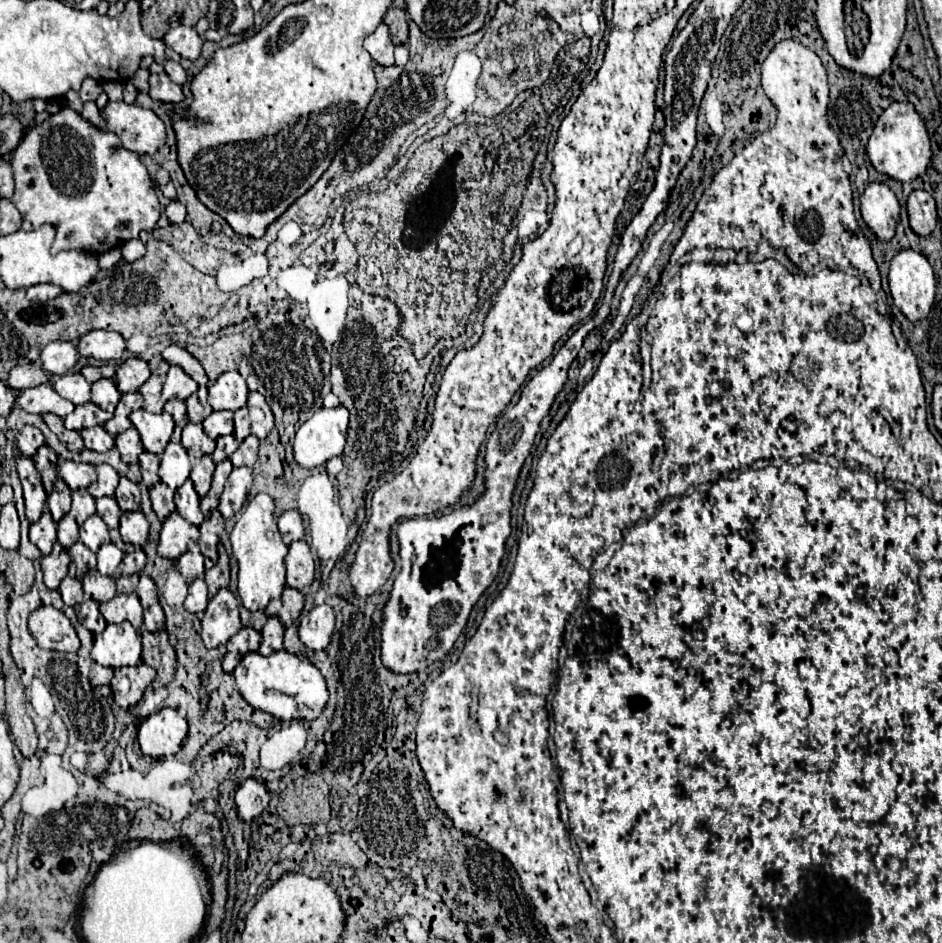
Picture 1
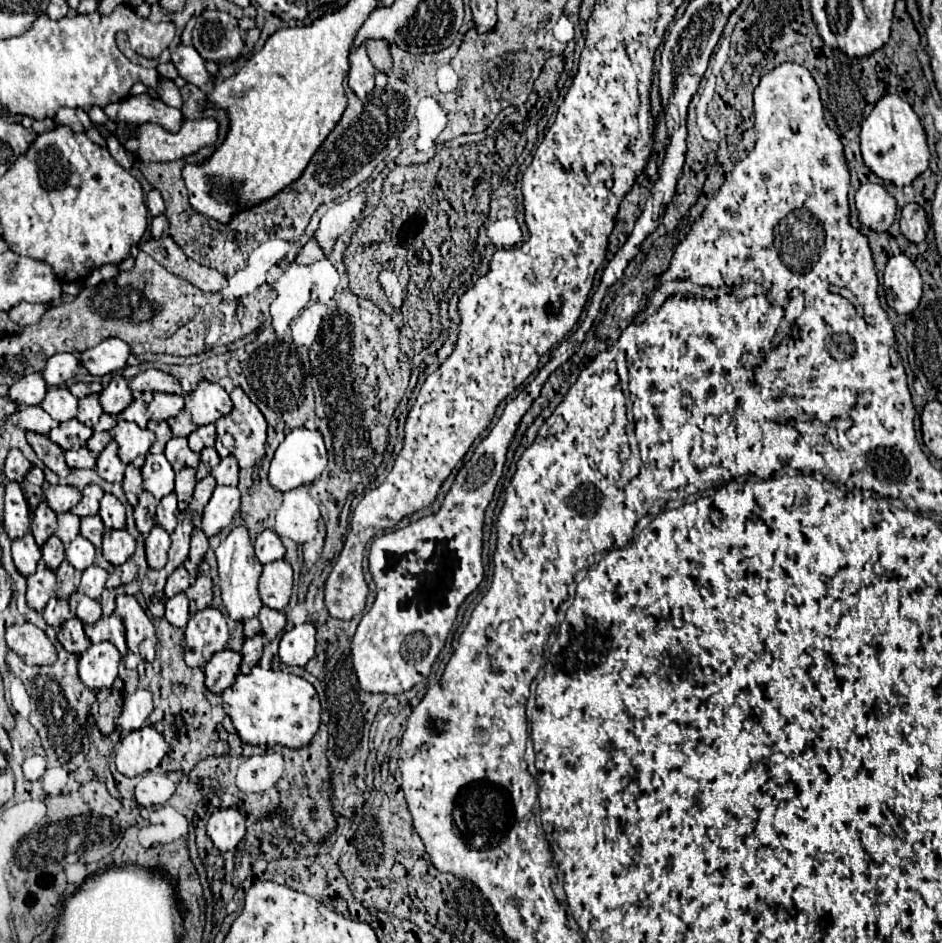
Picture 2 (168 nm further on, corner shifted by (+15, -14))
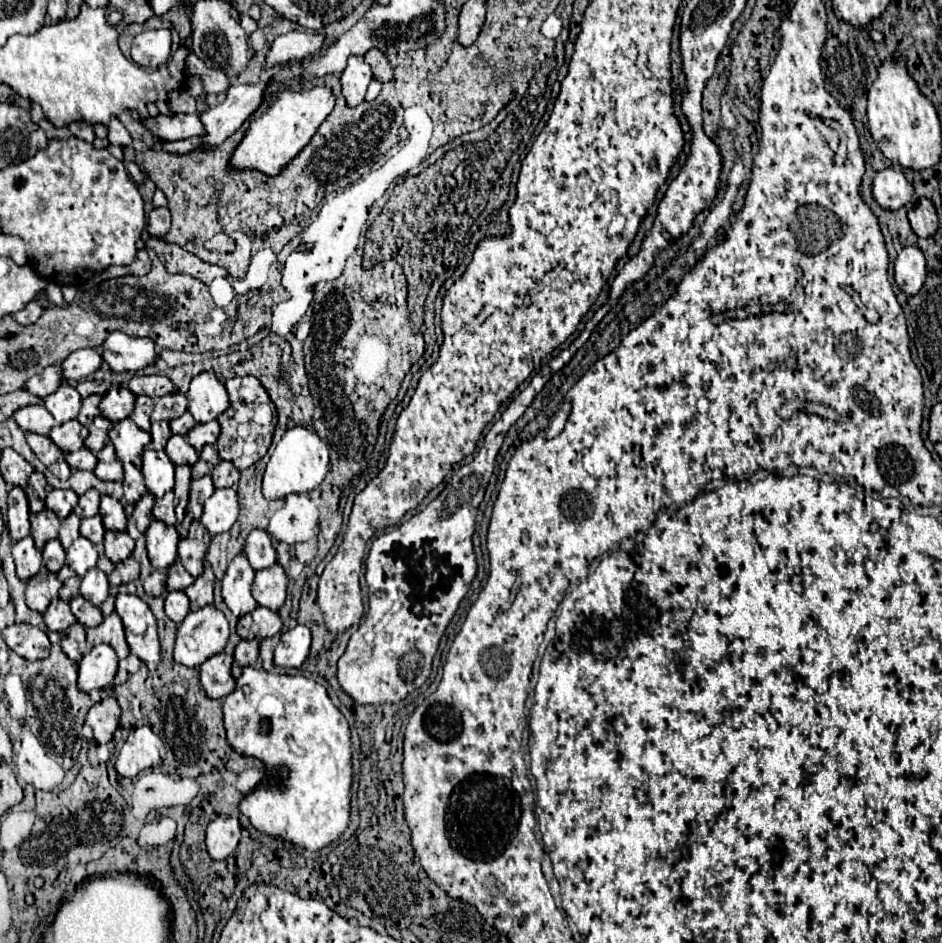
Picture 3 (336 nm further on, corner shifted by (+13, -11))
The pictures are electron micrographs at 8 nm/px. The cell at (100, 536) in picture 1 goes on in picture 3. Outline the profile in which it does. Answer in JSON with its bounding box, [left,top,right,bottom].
[67,539,97,577]

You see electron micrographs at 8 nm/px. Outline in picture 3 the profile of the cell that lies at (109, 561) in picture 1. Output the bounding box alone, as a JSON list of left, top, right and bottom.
[81,569,109,607]

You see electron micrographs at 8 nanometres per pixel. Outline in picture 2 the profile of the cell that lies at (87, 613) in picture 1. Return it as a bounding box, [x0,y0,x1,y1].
[57,618,91,654]

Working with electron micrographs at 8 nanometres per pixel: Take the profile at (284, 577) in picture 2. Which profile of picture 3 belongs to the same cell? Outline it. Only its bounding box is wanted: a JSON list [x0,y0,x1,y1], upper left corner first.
[251,565,287,611]

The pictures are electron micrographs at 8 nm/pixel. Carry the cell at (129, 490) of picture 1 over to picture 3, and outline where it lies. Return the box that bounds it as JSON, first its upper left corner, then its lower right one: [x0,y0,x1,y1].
[99,495,127,531]

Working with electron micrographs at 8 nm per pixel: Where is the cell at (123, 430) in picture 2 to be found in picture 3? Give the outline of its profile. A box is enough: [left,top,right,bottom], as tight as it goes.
[109,419,151,467]

